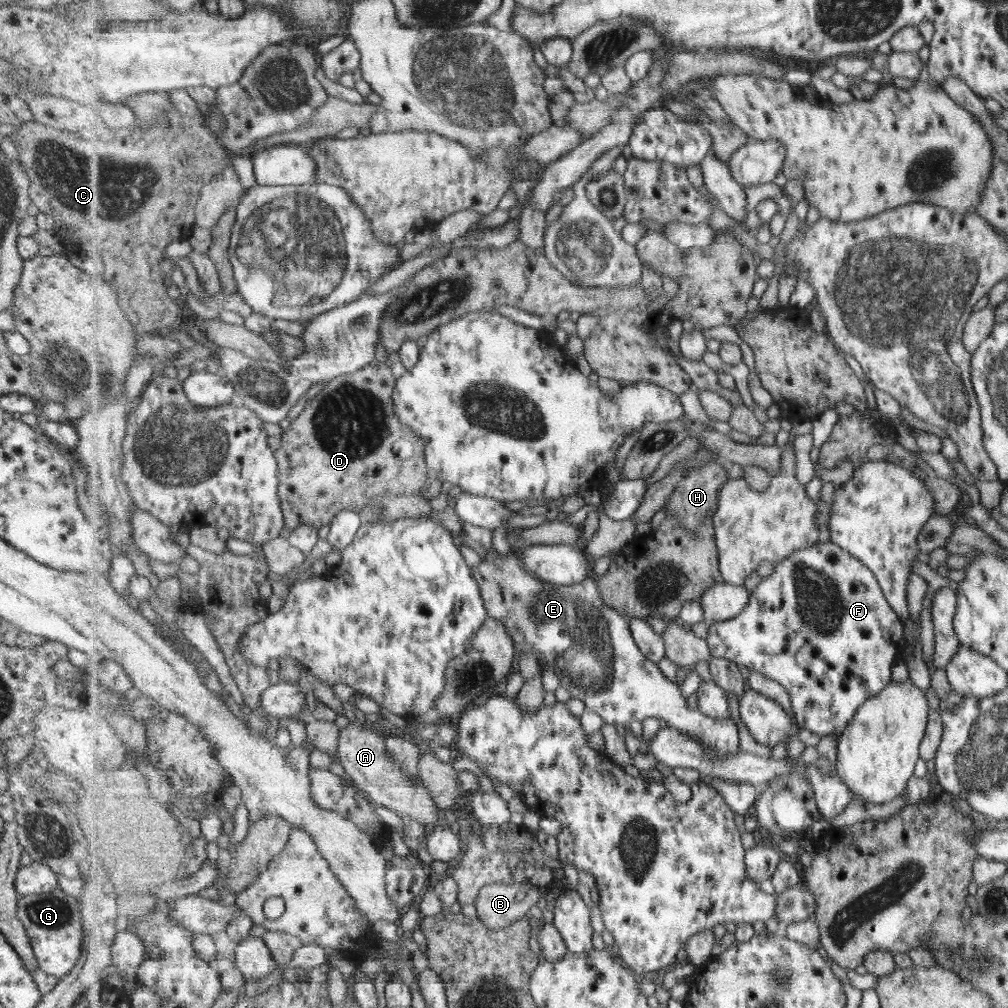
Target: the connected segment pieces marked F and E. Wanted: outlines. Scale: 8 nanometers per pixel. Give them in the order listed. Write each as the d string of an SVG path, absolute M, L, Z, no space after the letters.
M833 541L827 543L819 542L809 548L800 548L792 556L789 556L787 560L775 565L775 573L771 576L763 577L756 589L751 593L749 604L740 615L731 620L724 620L709 626L710 629L706 639L712 656L732 660L738 665L747 667L749 671L754 670L780 682L791 696L795 719L801 729L810 730L821 736L833 733L841 735L848 727L848 724L852 722L852 718L857 714L857 711L860 711L861 704L868 703L869 700L875 698L891 682L891 676L893 676L891 668L893 668L893 662L897 660L899 644L905 638L904 621L899 620L899 615L894 608L891 608L878 578L871 569L857 560L855 556L851 556L847 550L841 548L838 544Z
M516 540L506 557L486 551L484 559L480 559L477 571L473 572L473 576L482 586L488 616L501 619L506 624L509 634L518 644L519 655L537 658L540 653L540 656L556 669L563 681L563 687L572 698L580 701L584 708L599 714L604 718L605 724L632 724L636 727L636 724L645 718L657 718L662 726L685 731L724 755L736 755L740 751L739 726L735 724L735 720L731 717L727 720L708 717L699 708L689 708L689 700L683 698L679 684L669 680L658 665L641 652L640 645L632 635L630 618L604 601L596 578L587 578L583 583L572 586L555 586L542 582L525 569L525 547L526 544Z

